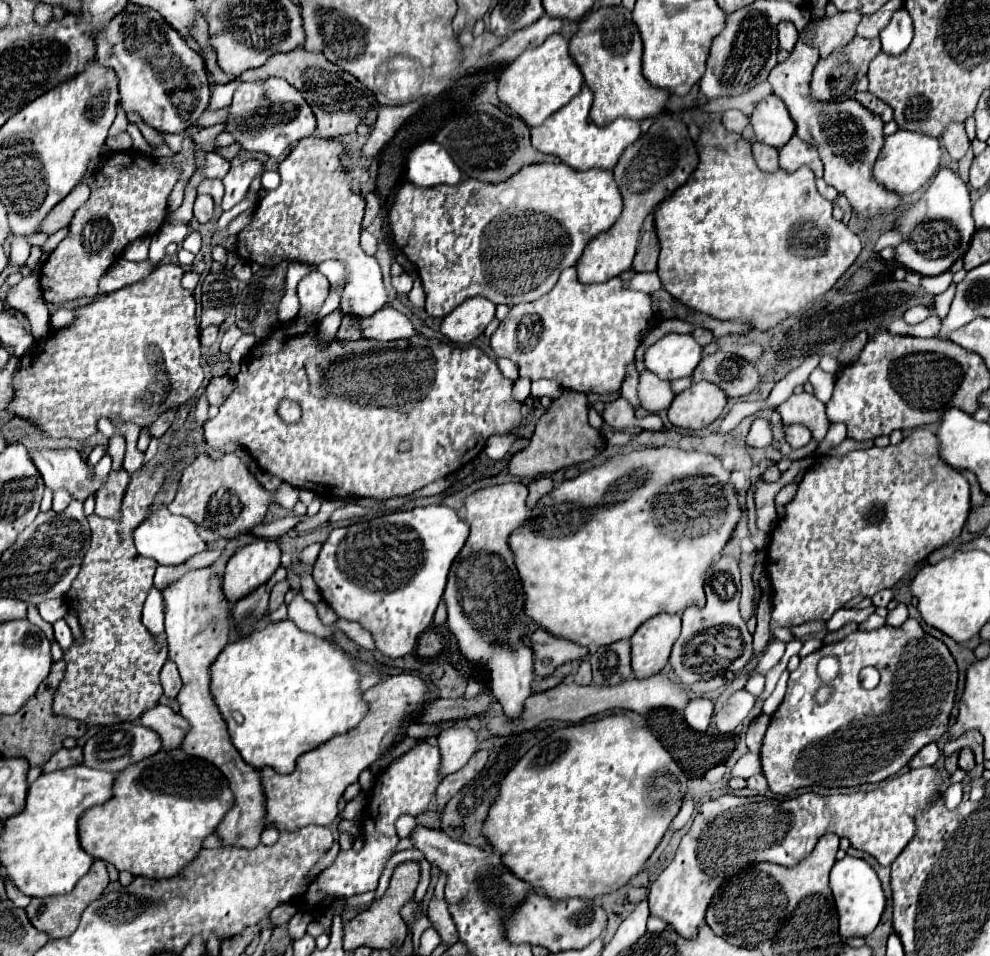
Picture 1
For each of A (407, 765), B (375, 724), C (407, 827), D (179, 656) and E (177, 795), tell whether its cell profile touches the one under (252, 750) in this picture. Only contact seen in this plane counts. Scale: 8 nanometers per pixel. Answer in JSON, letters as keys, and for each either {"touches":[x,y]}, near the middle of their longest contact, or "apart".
{"A":"apart","B":{"touches":[319,744]},"C":"apart","D":{"touches":[221,714]},"E":"apart"}

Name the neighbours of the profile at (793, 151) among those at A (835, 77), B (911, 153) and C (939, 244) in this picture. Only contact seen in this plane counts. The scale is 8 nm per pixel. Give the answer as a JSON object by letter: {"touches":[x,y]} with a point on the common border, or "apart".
{"A":"apart","B":"apart","C":"apart"}

